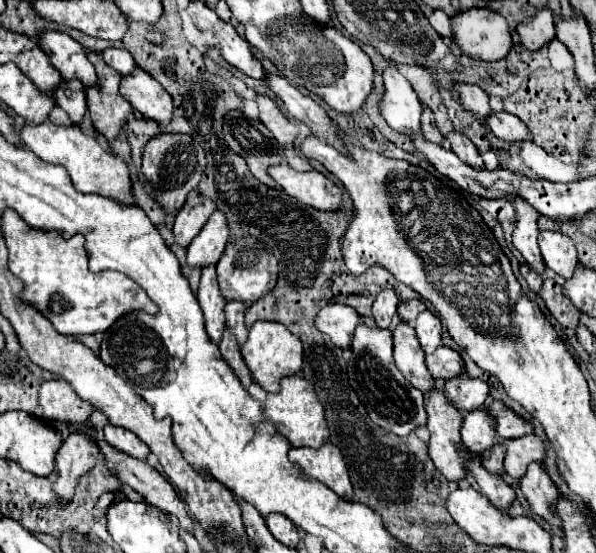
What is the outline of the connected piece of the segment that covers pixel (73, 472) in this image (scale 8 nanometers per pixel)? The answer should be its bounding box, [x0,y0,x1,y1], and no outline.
[54,420,100,502]

